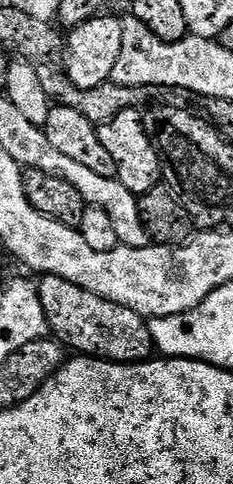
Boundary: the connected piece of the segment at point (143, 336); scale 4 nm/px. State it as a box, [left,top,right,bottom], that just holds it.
[38,275,155,362]

